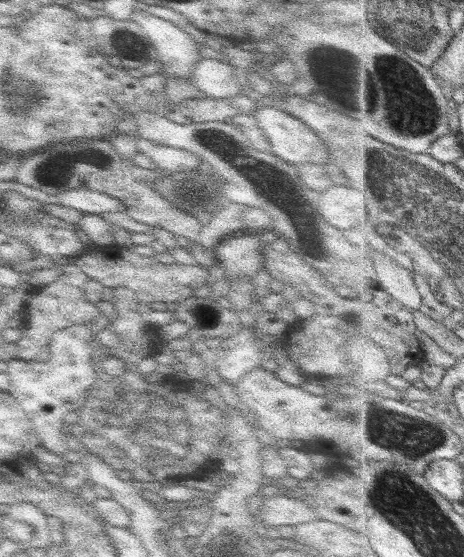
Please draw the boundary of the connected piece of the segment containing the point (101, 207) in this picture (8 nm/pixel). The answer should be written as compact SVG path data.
M86 187L58 193L57 197L60 204L85 213L100 214L102 216L103 213L110 211L126 211L126 205L122 201L110 197L106 193L93 191Z

